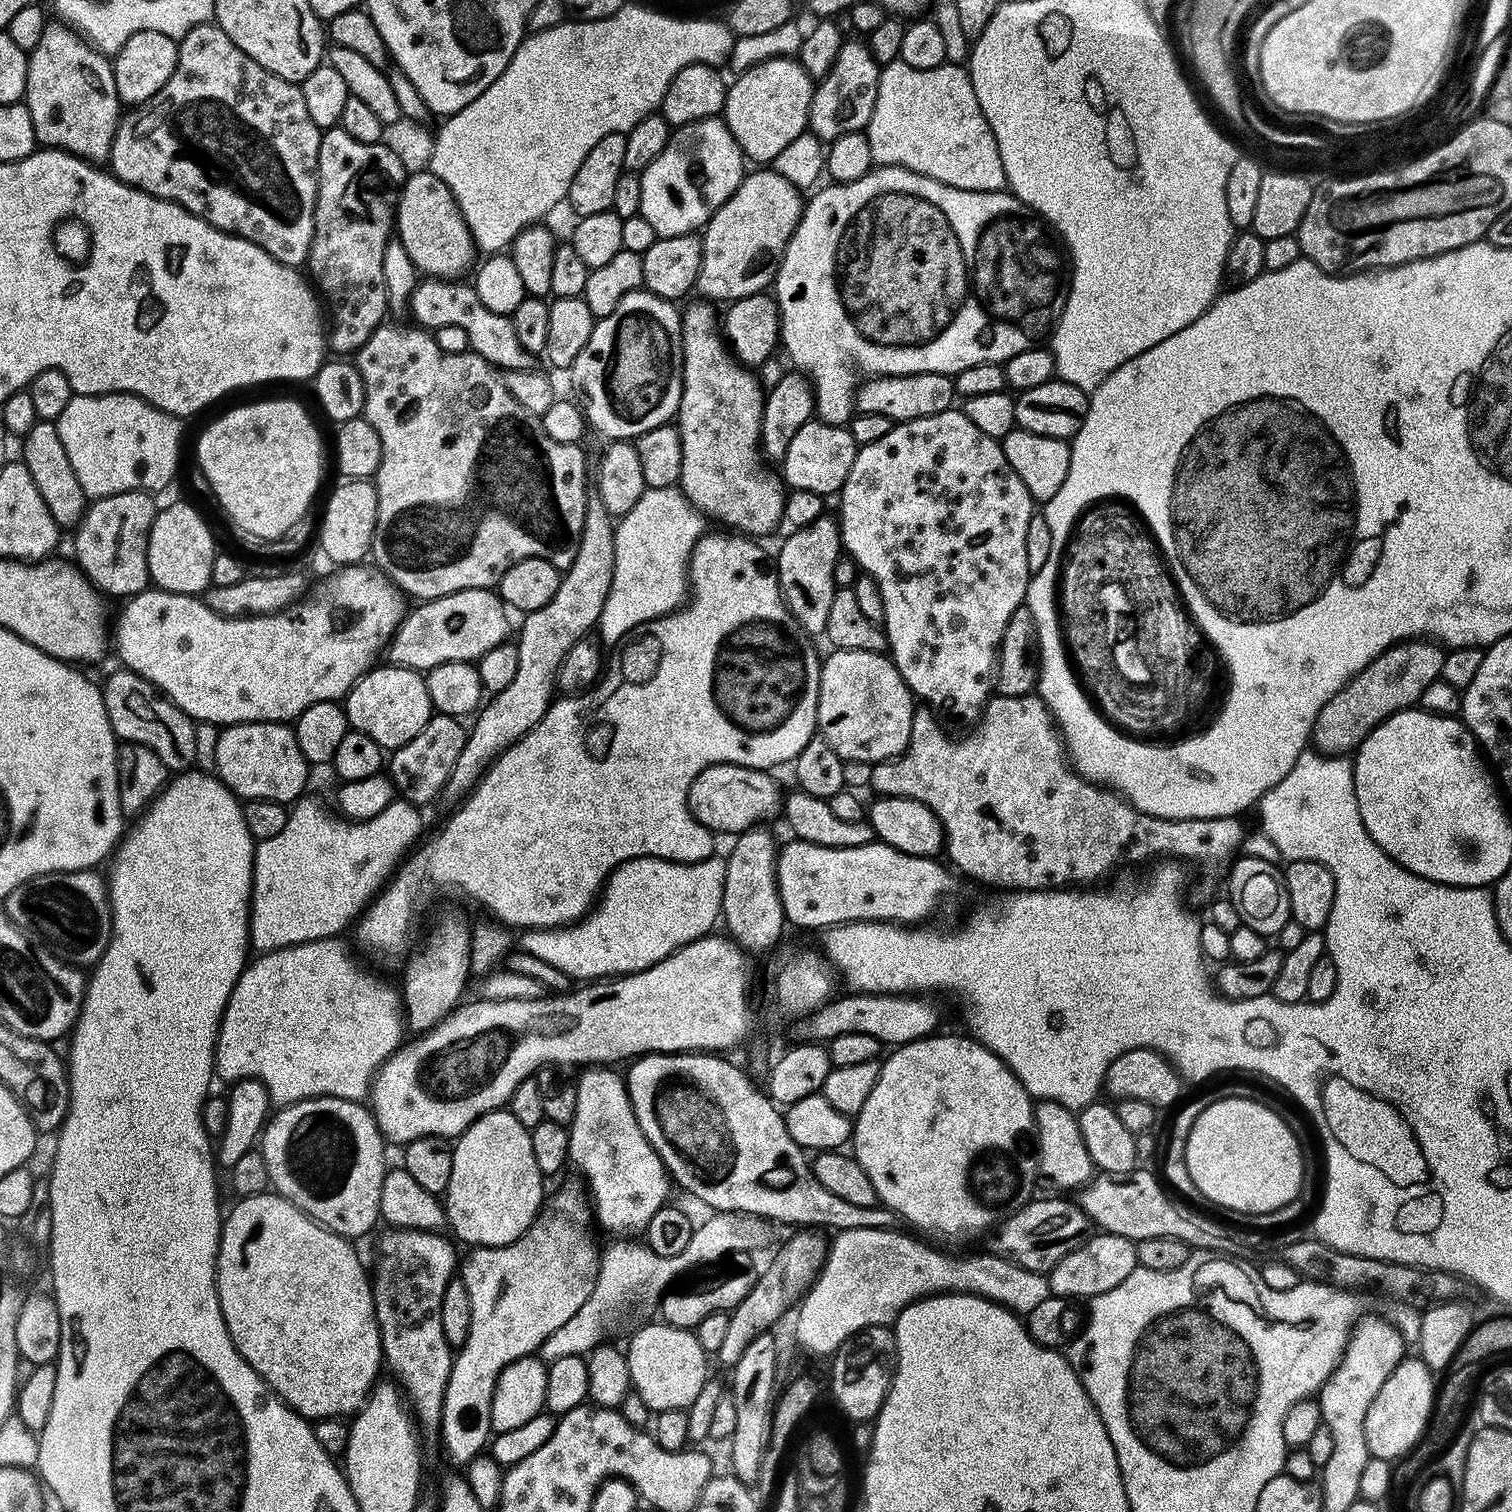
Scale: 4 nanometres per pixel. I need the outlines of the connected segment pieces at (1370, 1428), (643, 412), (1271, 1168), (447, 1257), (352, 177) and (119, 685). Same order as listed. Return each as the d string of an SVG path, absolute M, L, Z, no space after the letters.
M1406 1358L1386 1378L1382 1390L1370 1402L1370 1410L1366 1410L1366 1446L1369 1457L1384 1459L1389 1462L1399 1461L1420 1443L1430 1424L1434 1411L1434 1401L1438 1391L1434 1373L1425 1360Z
M647 290L626 294L610 314L592 325L590 342L582 346L570 369L575 399L585 421L612 442L632 442L636 437L669 423L679 413L682 398L682 326L681 309Z
M1228 1096L1225 1100L1213 1099L1208 1103L1190 1130L1184 1161L1190 1178L1194 1178L1194 1186L1198 1186L1205 1201L1212 1203L1213 1200L1239 1214L1278 1210L1297 1199L1304 1184L1304 1156L1300 1153L1300 1140L1292 1133L1291 1126L1274 1109L1244 1096Z
M392 1228L380 1240L380 1257L376 1260L376 1276L372 1280L372 1297L376 1303L376 1321L380 1327L383 1359L396 1371L395 1379L418 1421L419 1427L439 1429L446 1382L454 1359L442 1330L442 1294L458 1268L457 1245L440 1232L423 1232L413 1228Z
M339 126L329 128L320 137L320 157L316 171L316 209L314 234L310 254L306 261L307 275L315 291L322 297L326 312L332 315L326 340L336 354L355 354L370 338L375 328L385 323L388 312L386 278L382 274L382 256L394 236L394 196L384 189L384 184L403 185L406 173L398 155L383 143L357 142Z
M123 666L117 667L117 669L117 672L110 673L108 681L102 684L106 714L110 718L110 726L114 730L114 734L121 741L138 742L142 746L154 750L154 754L158 754L158 758L162 758L162 762L168 767L169 773L179 774L189 771L195 765L196 724L192 717L187 716L177 704L168 699L146 678L134 674L129 668Z

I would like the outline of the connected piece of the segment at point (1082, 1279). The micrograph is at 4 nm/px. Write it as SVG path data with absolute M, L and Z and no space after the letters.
M1100 1232L1095 1235L1089 1235L1080 1247L1066 1254L1066 1258L1059 1260L1053 1266L1052 1271L1047 1273L1046 1279L1053 1297L1085 1296L1085 1298L1091 1298L1106 1290L1114 1290L1118 1282L1130 1278L1130 1274L1138 1266L1135 1243L1109 1232Z

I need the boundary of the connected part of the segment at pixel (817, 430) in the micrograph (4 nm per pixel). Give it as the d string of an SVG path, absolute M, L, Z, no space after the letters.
M813 418L807 420L790 438L790 446L782 461L782 480L789 489L813 491L823 498L839 493L840 487L850 474L850 466L854 466L854 458L858 445L851 436L851 430L843 424L827 424L825 420Z

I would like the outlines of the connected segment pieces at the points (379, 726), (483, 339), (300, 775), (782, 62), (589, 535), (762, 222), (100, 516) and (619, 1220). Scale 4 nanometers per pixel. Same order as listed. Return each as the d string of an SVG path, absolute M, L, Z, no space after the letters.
M395 666L373 667L364 673L350 689L342 707L348 713L348 723L353 729L378 742L385 750L406 746L422 726L434 715L430 694L424 676L414 668Z
M421 279L413 290L410 301L410 316L416 319L413 321L425 330L458 326L468 335L469 349L486 358L486 362L495 364L497 369L513 372L533 367L533 353L526 351L522 342L518 342L518 334L514 334L511 316L494 314L494 310L486 310L486 306L482 306L482 298L478 298L475 287L471 283L460 283L464 282L459 279Z
M287 723L267 724L230 724L219 733L217 738L217 754L215 775L237 797L249 800L274 800L285 806L301 799L305 795L304 787L308 784L310 765L302 750L298 750L298 738L295 731Z
M787 55L755 64L735 79L726 88L722 119L749 161L773 162L790 142L806 132L814 82L799 59Z
M589 495L586 522L582 538L578 542L578 554L572 565L561 575L558 594L554 594L554 598L550 598L550 602L546 602L542 610L534 610L523 617L520 640L515 641L518 671L514 673L506 690L495 693L475 713L471 721L472 728L470 724L473 737L501 736L504 742L513 744L521 740L534 726L538 726L557 695L556 675L558 666L562 666L562 658L566 658L574 642L585 639L591 633L588 631L591 628L593 631L599 625L612 585L615 537L614 518L606 510L606 506L602 506L599 496Z
M773 170L749 171L736 193L708 220L702 229L702 266L695 291L709 301L731 302L764 292L775 281L784 247L804 213L801 189Z
M123 492L93 499L74 529L76 557L84 576L105 597L136 596L149 587L148 539L158 511L157 497L151 492Z
M592 1066L575 1081L576 1109L574 1118L568 1128L570 1134L570 1150L568 1158L571 1167L576 1167L584 1175L588 1183L587 1195L594 1209L594 1220L608 1232L628 1234L624 1232L643 1233L647 1229L650 1218L654 1218L657 1210L665 1207L668 1196L670 1177L665 1161L650 1146L646 1134L642 1134L642 1126L638 1126L638 1118L634 1118L632 1103L628 1097L628 1085L625 1077L620 1076L608 1066Z

